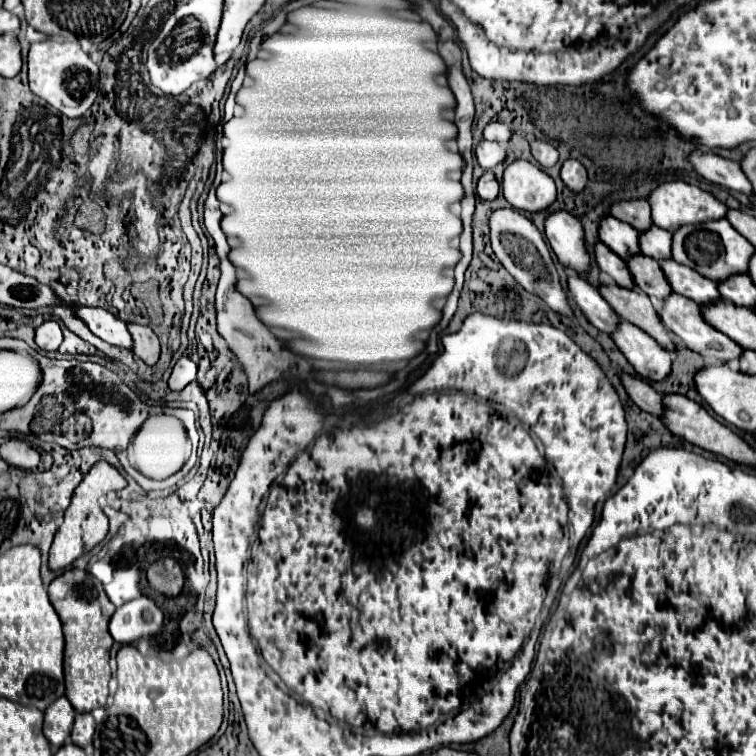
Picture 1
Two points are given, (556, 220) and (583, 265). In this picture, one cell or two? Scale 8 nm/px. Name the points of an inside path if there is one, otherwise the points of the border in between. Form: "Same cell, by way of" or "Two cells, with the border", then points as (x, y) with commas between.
Same cell, by way of (565, 243)

